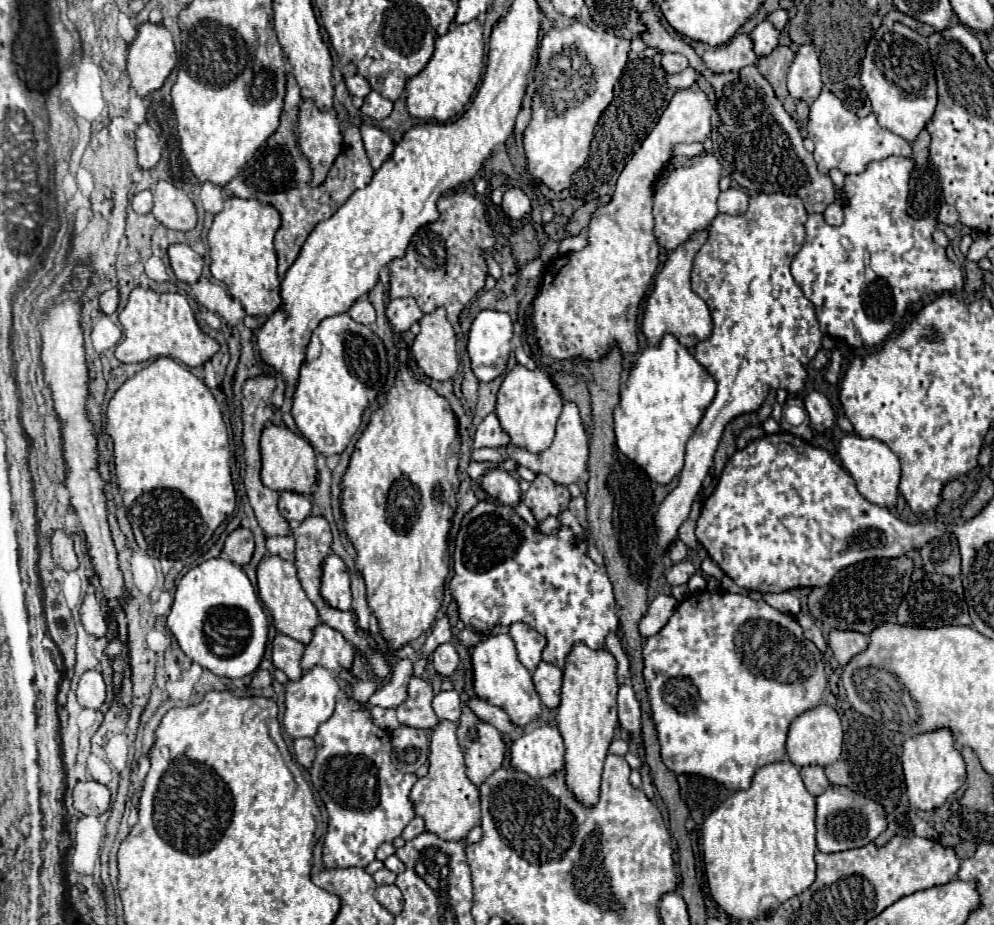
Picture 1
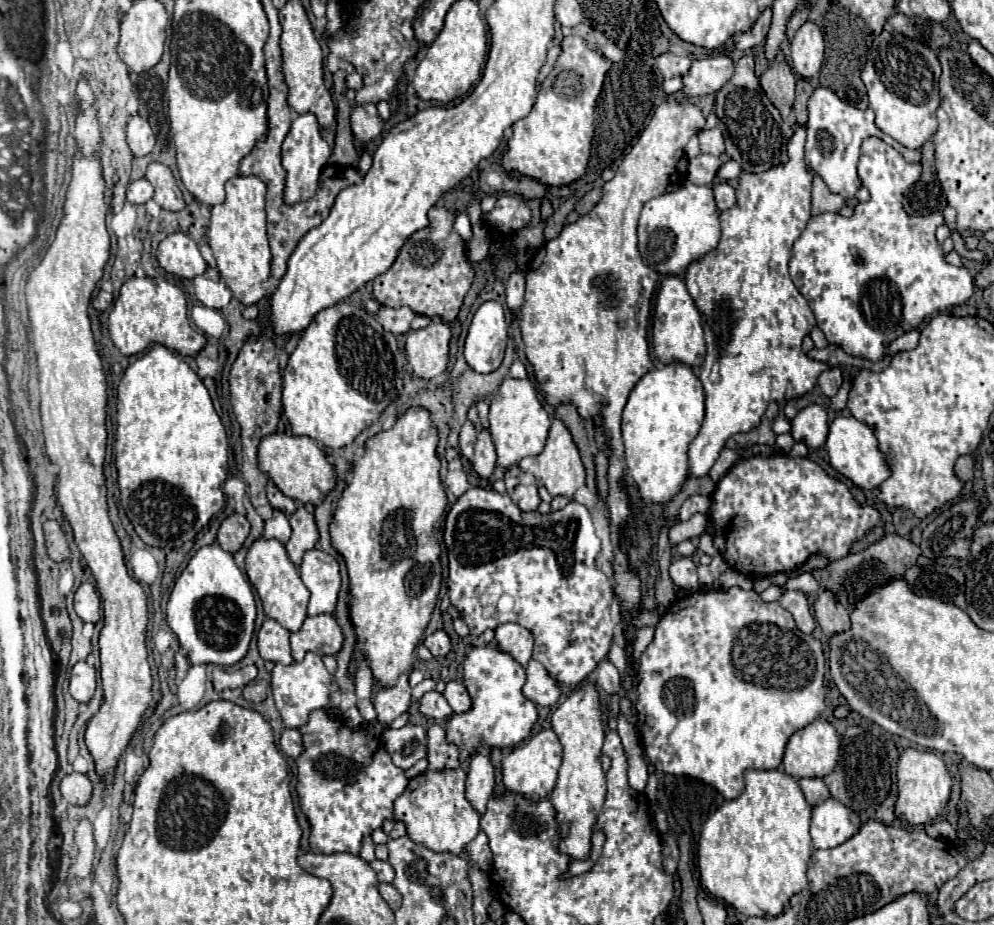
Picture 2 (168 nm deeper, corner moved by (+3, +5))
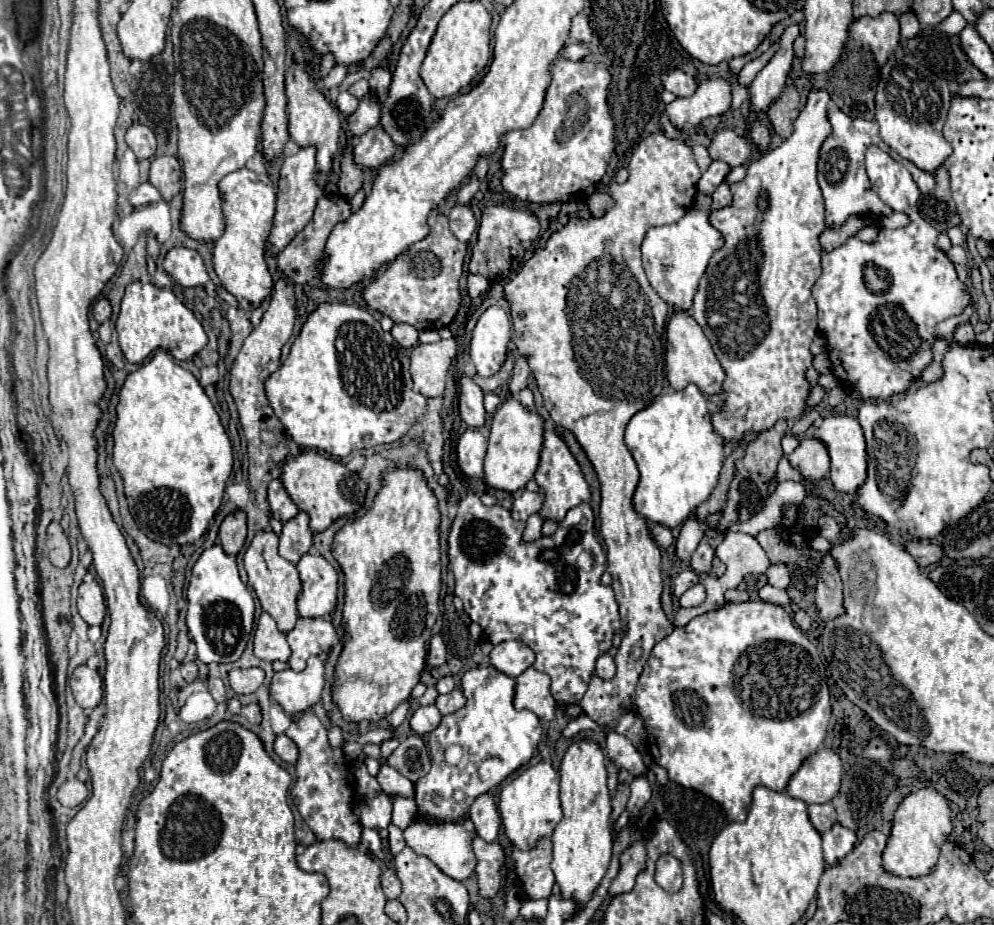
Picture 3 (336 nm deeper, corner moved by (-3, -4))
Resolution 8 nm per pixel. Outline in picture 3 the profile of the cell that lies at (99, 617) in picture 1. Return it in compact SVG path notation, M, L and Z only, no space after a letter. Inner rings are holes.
M84 581L78 591L78 613L88 625L102 625L106 603L102 587L96 581Z

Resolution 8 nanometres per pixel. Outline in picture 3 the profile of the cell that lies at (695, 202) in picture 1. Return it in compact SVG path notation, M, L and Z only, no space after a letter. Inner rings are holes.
M688 209L684 217L672 225L652 227L642 241L642 267L654 291L674 309L690 309L698 283L716 249L724 245L722 233L710 225L708 211Z

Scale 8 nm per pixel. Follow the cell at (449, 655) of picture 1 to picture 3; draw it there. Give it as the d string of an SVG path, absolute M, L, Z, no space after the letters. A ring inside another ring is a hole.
M434 635L428 647L428 665L430 667L440 667L446 663L446 645L440 635Z

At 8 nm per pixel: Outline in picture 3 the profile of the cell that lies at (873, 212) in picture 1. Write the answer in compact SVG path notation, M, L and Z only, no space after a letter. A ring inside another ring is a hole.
M876 145L868 147L866 151L866 171L878 197L894 211L906 213L910 223L902 229L880 227L878 237L872 243L864 243L858 237L848 237L848 241L834 251L824 251L822 275L814 283L812 295L818 305L818 329L826 339L832 373L842 381L848 381L854 389L854 397L858 399L888 399L906 391L908 385L930 363L934 325L946 317L960 315L962 309L974 301L966 283L956 277L954 263L936 243L940 231L918 215L916 201L920 197L920 189L910 171Z

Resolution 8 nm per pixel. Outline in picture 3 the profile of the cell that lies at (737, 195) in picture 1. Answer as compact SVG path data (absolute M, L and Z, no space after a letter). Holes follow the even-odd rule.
M722 183L722 185L712 193L712 211L724 209L724 207L728 207L730 203L732 203L732 193L730 193L728 185Z

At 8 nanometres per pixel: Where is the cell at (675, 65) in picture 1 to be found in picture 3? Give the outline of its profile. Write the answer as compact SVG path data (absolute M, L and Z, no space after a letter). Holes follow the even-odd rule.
M674 69L664 77L664 89L672 91L676 97L688 97L696 91L696 79L680 69Z

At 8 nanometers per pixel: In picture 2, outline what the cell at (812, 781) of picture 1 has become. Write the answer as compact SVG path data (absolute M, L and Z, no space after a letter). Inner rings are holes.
M802 778L798 784L800 784L802 794L810 806L818 806L830 798L830 792L820 778Z

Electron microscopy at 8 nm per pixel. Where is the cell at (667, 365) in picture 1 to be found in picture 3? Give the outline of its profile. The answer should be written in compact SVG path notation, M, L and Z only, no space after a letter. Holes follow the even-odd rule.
M694 383L680 391L664 389L646 409L638 411L626 427L626 445L640 471L634 509L648 521L670 529L682 525L718 483L724 441L712 431L708 399Z

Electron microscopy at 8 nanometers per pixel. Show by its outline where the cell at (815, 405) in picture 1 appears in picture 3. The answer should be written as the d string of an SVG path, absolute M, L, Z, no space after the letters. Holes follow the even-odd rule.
M806 435L800 439L800 445L796 451L788 455L790 463L802 473L804 479L820 481L828 471L830 471L830 457L824 441Z

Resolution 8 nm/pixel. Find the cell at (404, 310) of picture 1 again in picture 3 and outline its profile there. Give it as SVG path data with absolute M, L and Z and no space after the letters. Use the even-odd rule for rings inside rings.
M398 323L392 327L392 337L400 343L400 347L408 349L408 347L414 347L418 345L418 331L412 327L412 325L406 325L406 323Z

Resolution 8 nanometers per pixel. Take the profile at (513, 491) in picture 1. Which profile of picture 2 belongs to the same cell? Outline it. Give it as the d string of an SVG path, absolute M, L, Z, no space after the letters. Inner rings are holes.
M470 404L470 408L468 408L468 420L478 430L478 440L476 440L476 446L474 446L472 466L474 466L474 470L482 478L490 478L490 474L496 470L496 450L494 450L494 444L490 440L490 432L482 426L482 422L478 418L476 404Z

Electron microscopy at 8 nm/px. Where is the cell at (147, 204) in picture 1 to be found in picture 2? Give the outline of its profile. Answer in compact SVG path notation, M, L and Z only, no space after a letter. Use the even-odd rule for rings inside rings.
M146 178L132 180L130 186L126 188L126 198L132 204L144 204L144 202L148 202L152 198L152 194L154 194L154 188Z

